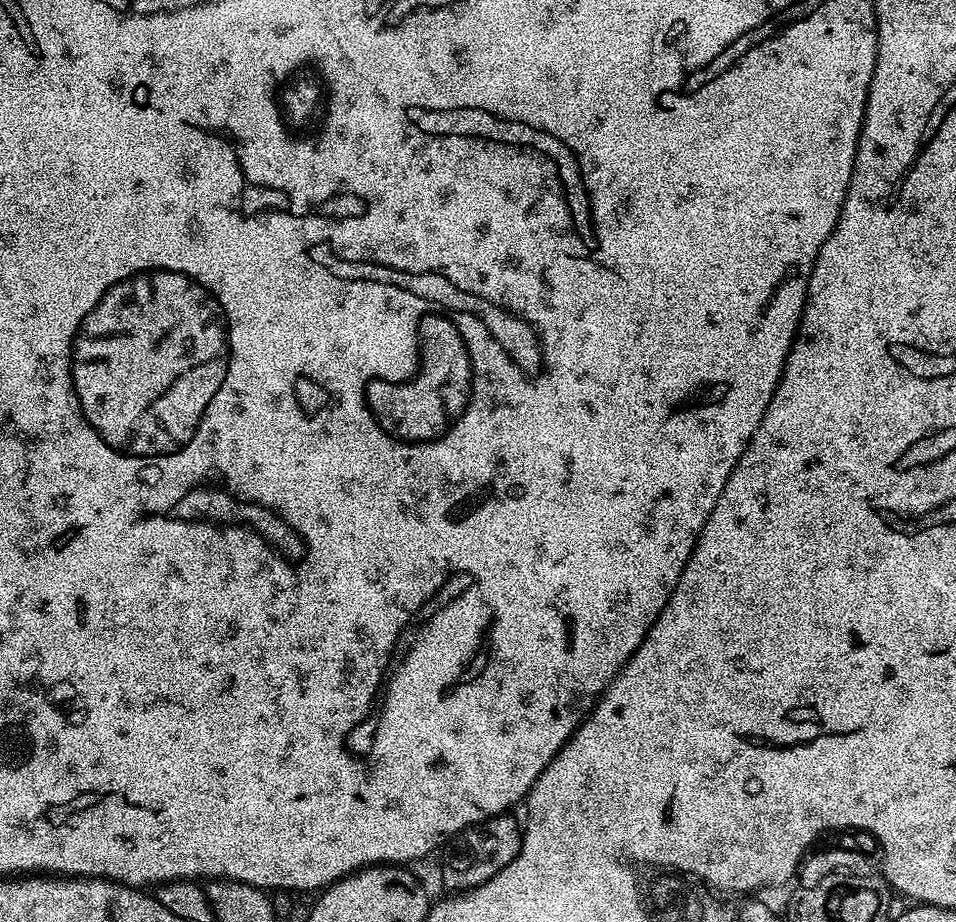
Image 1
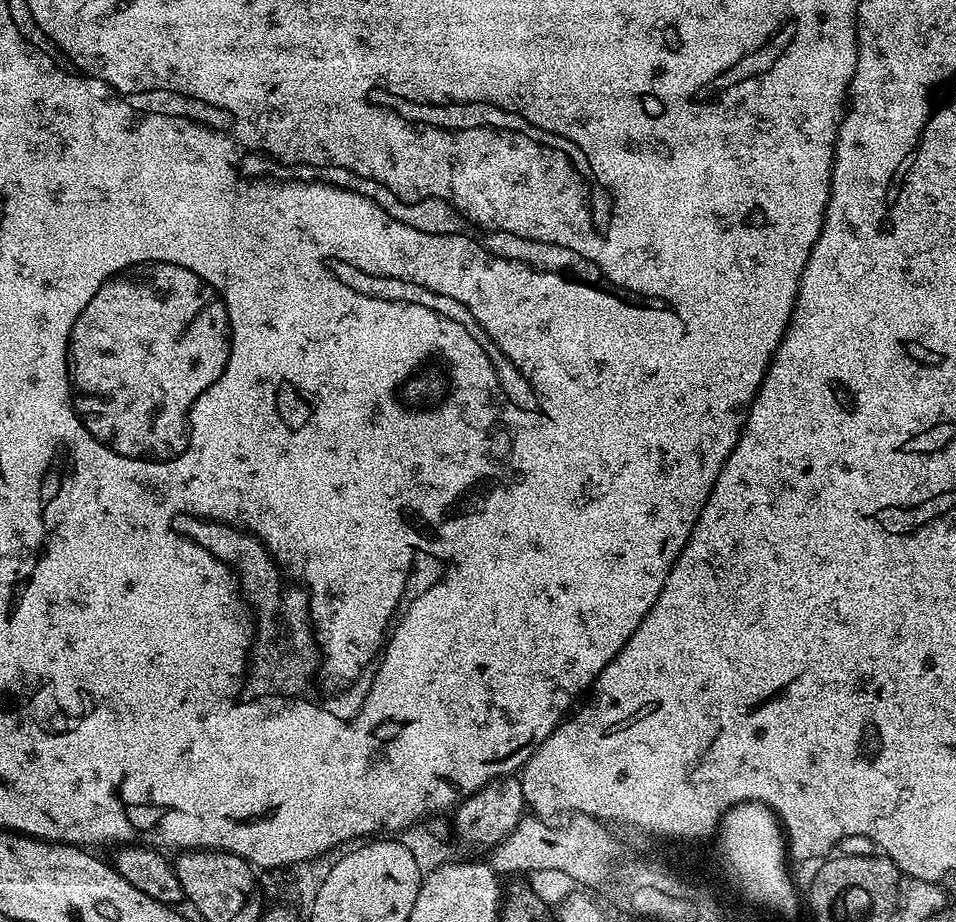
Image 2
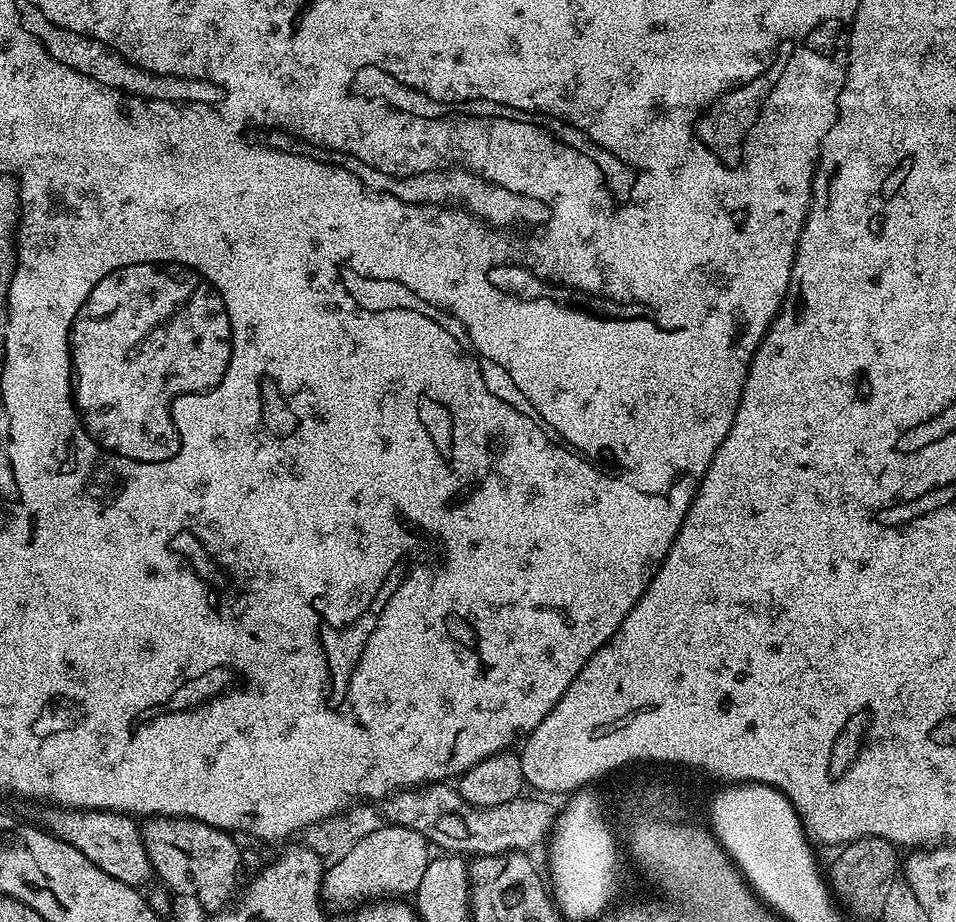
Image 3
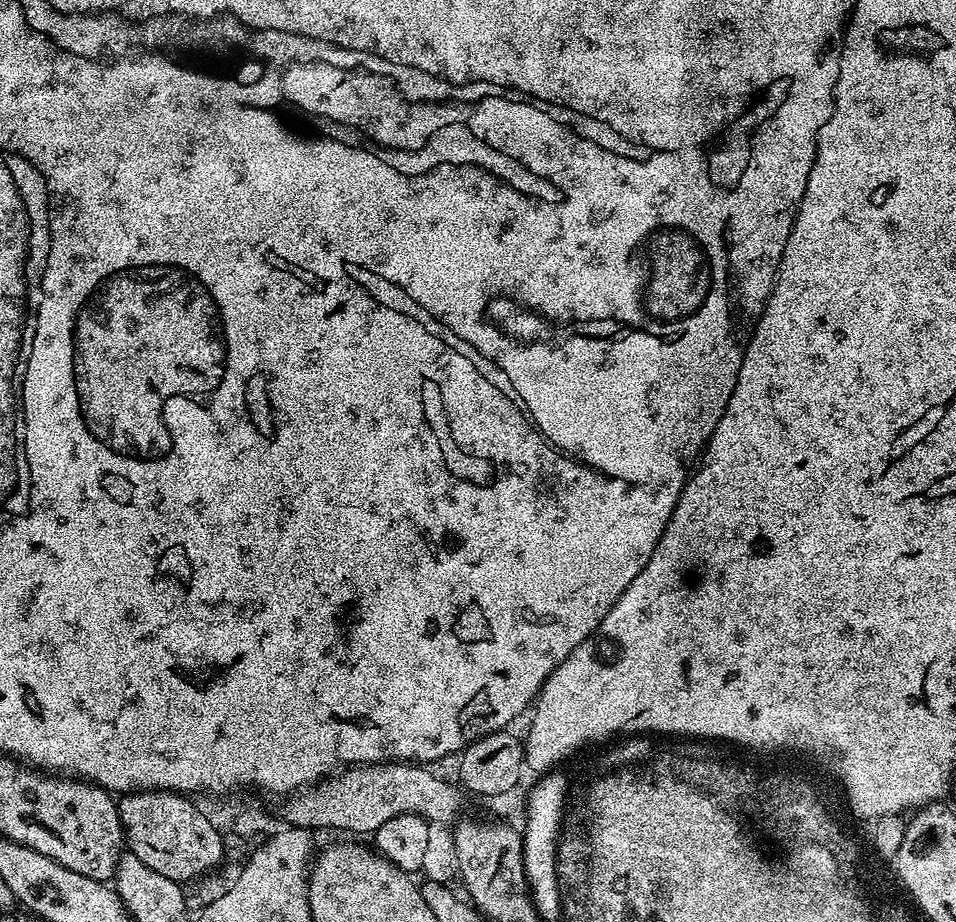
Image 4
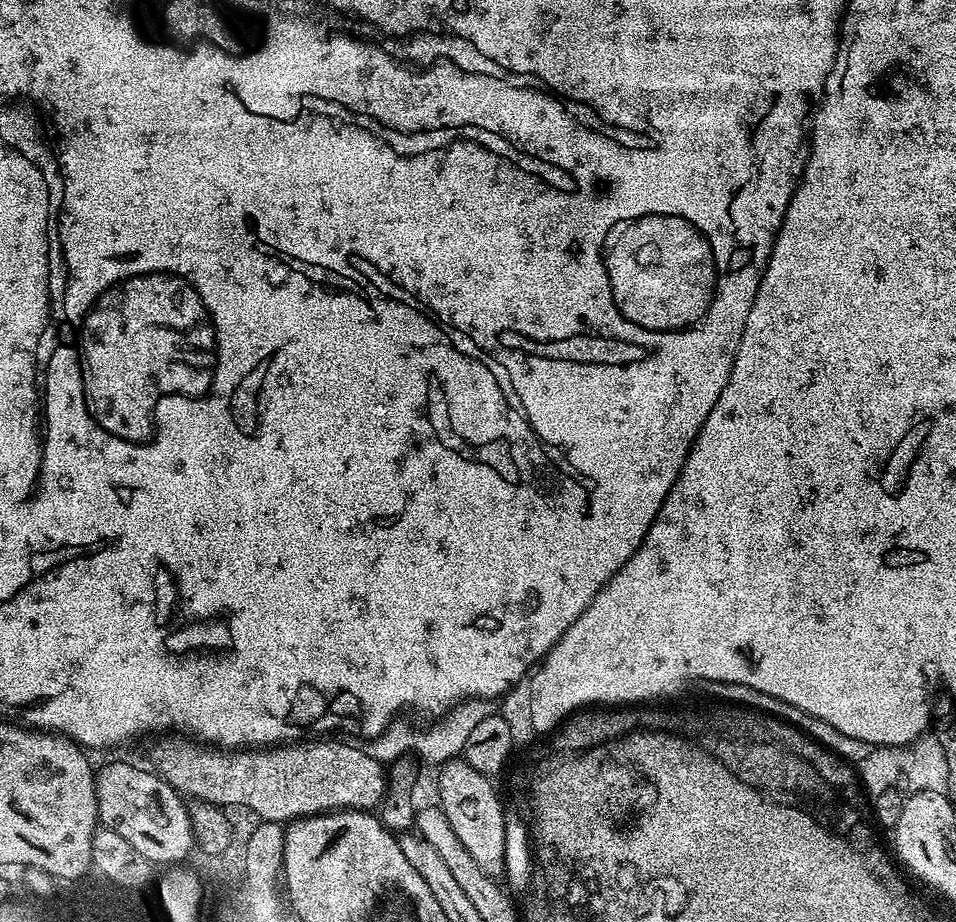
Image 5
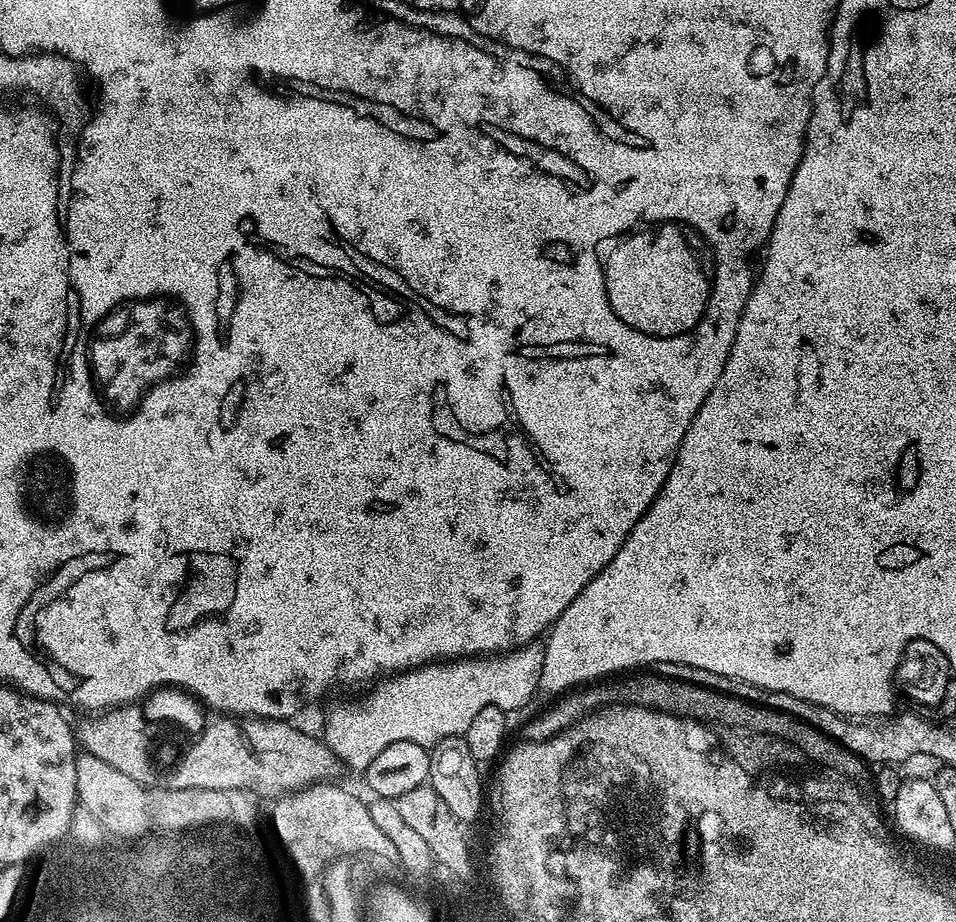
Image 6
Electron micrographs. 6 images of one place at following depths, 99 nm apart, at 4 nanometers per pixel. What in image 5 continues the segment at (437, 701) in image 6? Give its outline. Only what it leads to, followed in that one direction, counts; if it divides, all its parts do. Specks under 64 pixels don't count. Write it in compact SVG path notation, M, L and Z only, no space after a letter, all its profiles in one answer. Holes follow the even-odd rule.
M465 700L464 703L456 705L447 714L439 717L433 723L436 724L433 728L424 728L421 732L416 728L411 728L408 724L393 723L392 727L369 743L372 745L367 745L366 751L381 762L391 762L401 759L405 754L415 754L421 761L424 759L426 763L433 764L433 766L445 764L447 760L455 760L463 753L466 738L470 738L474 726L478 726L482 718L493 715L494 708L492 707L494 704L491 700Z

